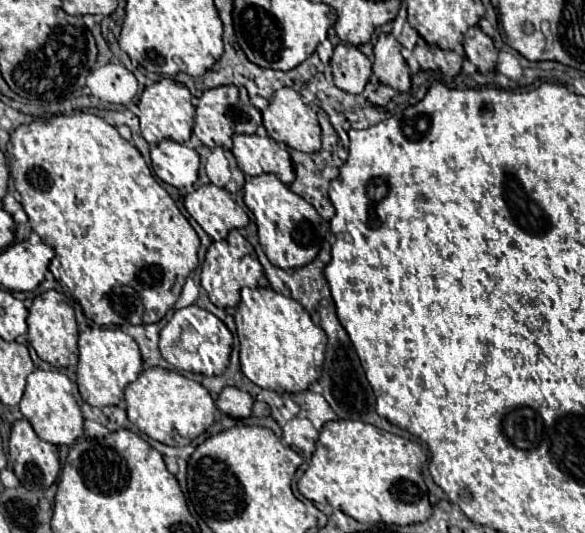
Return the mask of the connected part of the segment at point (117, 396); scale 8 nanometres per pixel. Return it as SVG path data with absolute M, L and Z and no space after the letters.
M90 322L78 340L76 383L80 396L92 406L118 404L124 398L124 388L134 382L142 372L142 358L134 338L119 328L102 327Z

